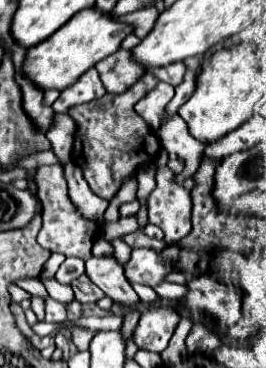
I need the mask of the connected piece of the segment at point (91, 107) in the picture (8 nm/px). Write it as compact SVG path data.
M145 73L141 81L133 85L133 89L121 95L107 93L105 97L91 101L89 105L79 105L69 113L77 123L71 161L83 169L85 181L89 183L93 193L99 195L101 199L111 201L121 189L123 181L135 175L141 167L153 163L161 151L161 141L157 133L151 131L151 127L133 109L135 103L141 97L145 97L145 93L149 93L149 89L153 89L155 85L157 85L157 79Z

